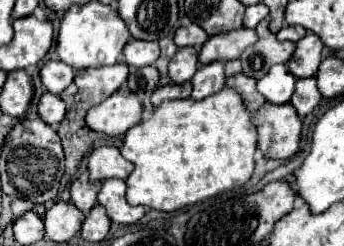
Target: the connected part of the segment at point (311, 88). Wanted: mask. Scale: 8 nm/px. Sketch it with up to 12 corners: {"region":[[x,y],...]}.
{"region":[[315,78],[297,80],[291,104],[301,118],[319,104]]}

